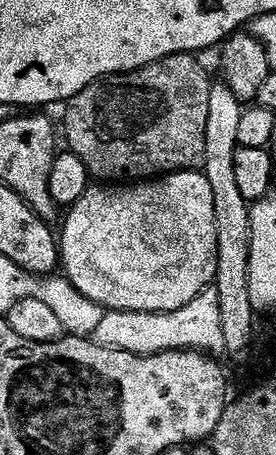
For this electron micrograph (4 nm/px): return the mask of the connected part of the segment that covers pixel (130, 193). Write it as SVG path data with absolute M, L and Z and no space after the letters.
M185 170L169 172L159 178L143 182L112 182L107 186L92 186L78 203L67 209L68 217L64 220L64 233L58 236L60 262L63 275L75 288L88 298L98 302L106 310L113 312L173 312L198 298L200 291L215 281L218 270L218 229L215 225L214 193L203 171Z

